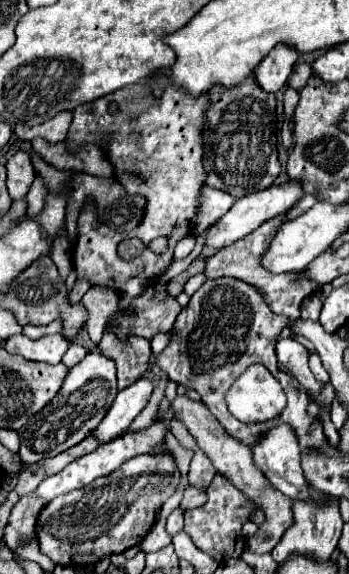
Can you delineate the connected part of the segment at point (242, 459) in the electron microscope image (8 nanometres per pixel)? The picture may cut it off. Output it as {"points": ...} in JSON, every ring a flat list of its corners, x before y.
{"points":[[183,394,171,402,171,408,173,408,173,418,183,422,187,426,187,430,197,438,199,448,211,458,217,472,227,476,239,490,243,490,265,512,267,522,263,526,259,526,257,534,251,536,247,542,249,552,253,552,253,554,271,552,275,548,275,544,279,542,279,538,283,536,285,528,291,526,291,500,287,500,287,496,283,496,277,488,273,488,269,484,269,480,263,476,263,472,253,464,251,450,245,444,239,444,239,440,235,440,233,436,229,436,227,430,219,424,219,420,215,420,215,416,211,416,209,408,205,408,203,402,195,402]]}

